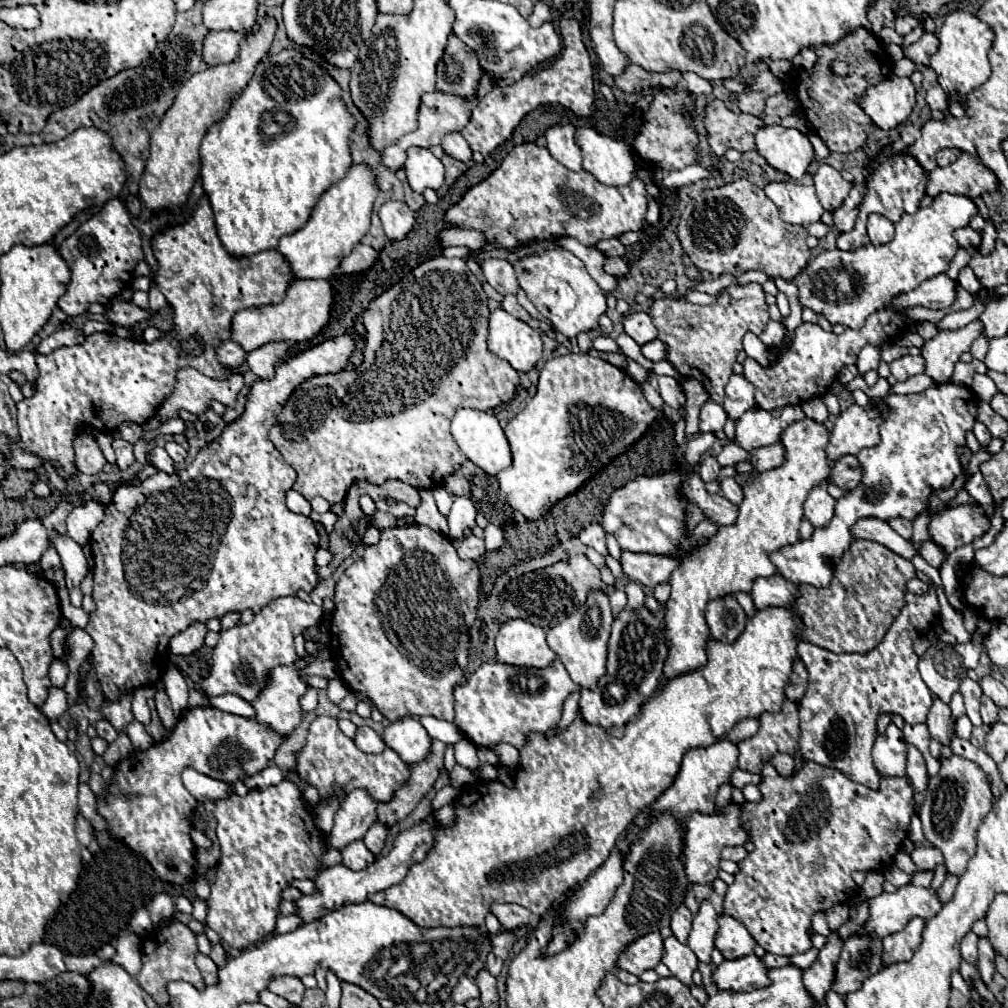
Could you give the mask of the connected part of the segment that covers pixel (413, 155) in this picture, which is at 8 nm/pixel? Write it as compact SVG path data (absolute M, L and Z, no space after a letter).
M409 149L405 171L411 189L417 193L423 193L427 187L439 189L443 185L443 163L429 149Z

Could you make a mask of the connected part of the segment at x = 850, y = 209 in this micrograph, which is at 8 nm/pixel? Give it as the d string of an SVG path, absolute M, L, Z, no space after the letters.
M857 183L851 193L847 195L847 199L843 201L843 205L833 213L833 227L835 231L843 233L843 231L849 231L853 229L855 225L855 219L857 219L857 207L861 205L861 199L865 195L865 183Z

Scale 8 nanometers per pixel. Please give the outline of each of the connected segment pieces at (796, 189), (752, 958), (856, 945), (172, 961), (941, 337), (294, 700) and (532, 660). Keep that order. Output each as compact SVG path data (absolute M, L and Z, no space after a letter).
M773 181L765 185L765 193L777 205L781 219L787 223L807 227L809 223L819 221L823 215L823 207L813 187L799 185L793 181L787 183Z
M747 955L735 961L723 961L713 973L717 989L753 991L769 985L769 967L757 955Z
M871 935L847 937L837 961L837 981L833 983L833 991L847 995L861 989L867 977L879 973L885 967L881 961L881 945L883 941Z
M169 921L163 927L153 929L145 939L143 939L143 947L141 947L141 959L143 959L143 967L137 975L137 981L141 985L141 989L149 995L147 1003L165 1007L169 1003L169 993L167 993L167 983L171 981L187 981L191 985L195 985L197 989L205 989L201 971L195 965L195 957L197 957L197 939L195 933L181 921Z
M973 321L961 329L939 331L923 347L923 357L927 361L925 375L935 381L951 381L953 367L961 353L971 349L971 343L981 335L981 321Z
M313 657L297 659L293 667L273 669L267 687L261 691L259 699L253 701L257 721L273 729L283 739L299 725L299 697L307 693L309 685L299 679L295 667L303 667L309 659Z
M509 619L501 625L495 647L501 663L517 667L549 667L557 657L545 641L545 629L521 619Z

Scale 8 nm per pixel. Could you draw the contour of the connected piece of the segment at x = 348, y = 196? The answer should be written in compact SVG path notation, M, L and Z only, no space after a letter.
M355 165L347 171L345 179L335 183L327 193L323 193L313 207L313 213L305 227L293 235L285 235L279 241L277 251L289 263L293 279L329 279L341 265L341 261L351 253L351 249L369 231L369 219L377 189L373 185L375 175L365 165Z

